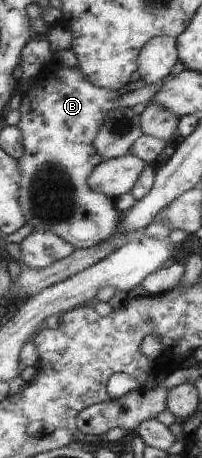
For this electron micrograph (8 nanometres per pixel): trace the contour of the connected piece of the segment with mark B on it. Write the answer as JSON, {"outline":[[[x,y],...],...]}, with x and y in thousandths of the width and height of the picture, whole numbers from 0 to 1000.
{"outline":[[[272,127],[262,138],[228,140],[203,157],[168,170],[158,190],[139,194],[104,218],[104,258],[89,266],[94,279],[114,286],[114,310],[124,314],[129,338],[94,347],[104,358],[99,367],[109,373],[109,395],[104,395],[104,445],[124,459],[124,472],[139,480],[134,489],[158,491],[163,504],[262,504],[282,509],[302,520],[317,520],[332,528],[347,528],[381,544],[441,544],[460,537],[485,537],[500,528],[515,528],[530,520],[545,520],[584,502],[584,493],[604,489],[609,467],[589,461],[569,434],[505,419],[475,419],[475,415],[446,410],[441,393],[455,384],[455,376],[515,354],[515,345],[485,336],[475,319],[465,319],[465,306],[475,297],[495,293],[495,279],[525,262],[525,253],[545,245],[564,245],[574,236],[614,236],[604,225],[584,221],[589,212],[604,210],[604,201],[574,201],[574,197],[545,197],[535,192],[495,192],[475,183],[455,183],[446,175],[426,175],[426,166],[406,162],[406,153],[386,144],[356,148],[332,146],[317,140],[287,135]]]}

